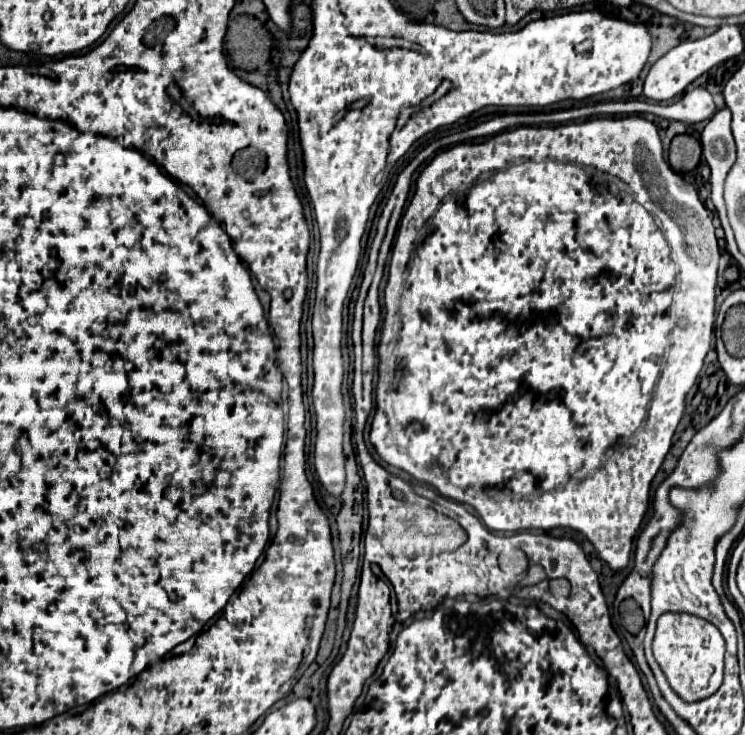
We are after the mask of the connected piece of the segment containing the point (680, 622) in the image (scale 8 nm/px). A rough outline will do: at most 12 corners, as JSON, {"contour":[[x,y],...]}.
{"contour":[[668,612],[652,648],[684,702],[720,688],[726,644],[714,624]]}

